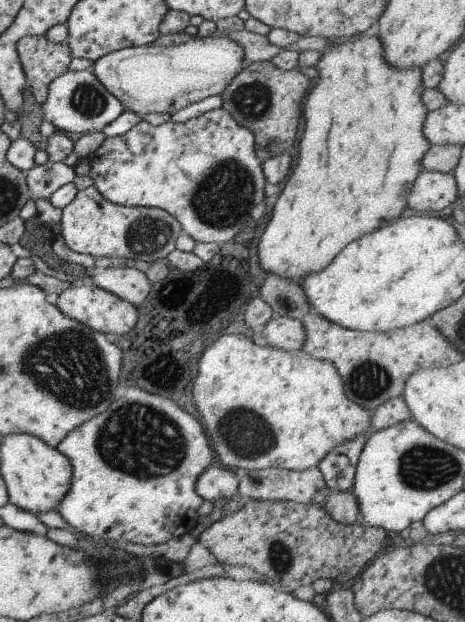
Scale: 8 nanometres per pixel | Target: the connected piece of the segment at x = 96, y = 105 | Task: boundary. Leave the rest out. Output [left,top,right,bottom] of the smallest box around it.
[41,70,124,134]

